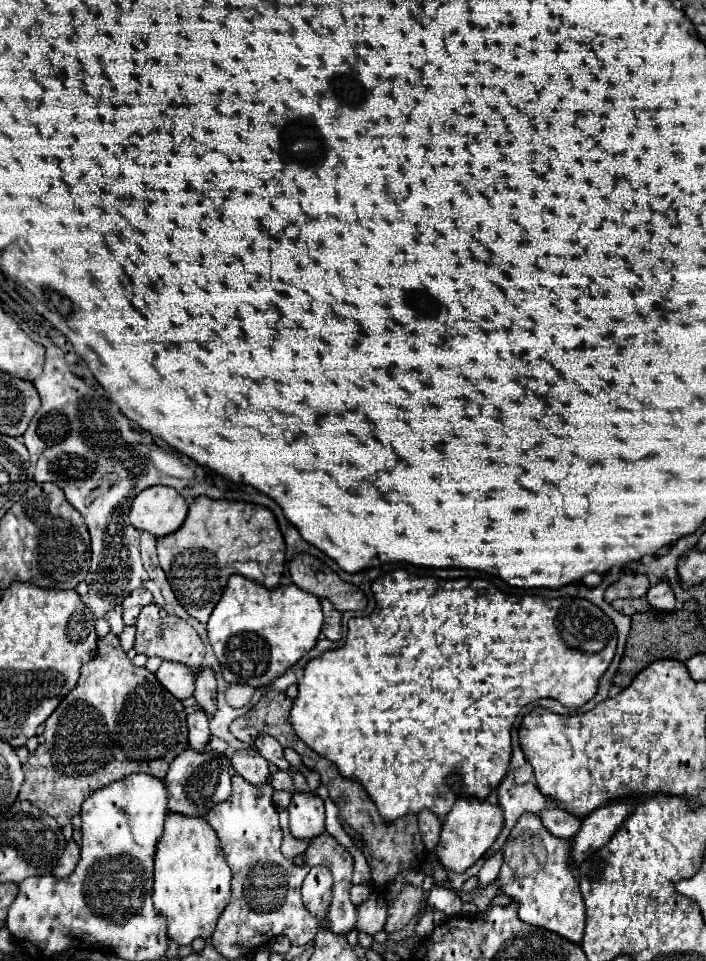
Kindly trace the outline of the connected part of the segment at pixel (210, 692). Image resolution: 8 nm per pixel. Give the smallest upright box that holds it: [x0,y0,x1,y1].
[194,667,218,715]

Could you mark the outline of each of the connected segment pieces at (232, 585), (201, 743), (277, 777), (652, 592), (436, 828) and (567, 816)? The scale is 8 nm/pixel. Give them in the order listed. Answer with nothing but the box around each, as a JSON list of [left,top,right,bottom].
[[206,575,322,687],[188,707,210,751],[270,771,294,793],[646,579,676,611],[418,809,442,849],[540,807,582,837]]

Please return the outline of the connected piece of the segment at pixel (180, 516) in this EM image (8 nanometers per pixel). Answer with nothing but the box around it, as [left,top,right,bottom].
[130,485,188,537]

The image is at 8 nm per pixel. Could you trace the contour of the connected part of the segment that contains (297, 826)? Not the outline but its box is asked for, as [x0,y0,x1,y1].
[290,793,326,841]

